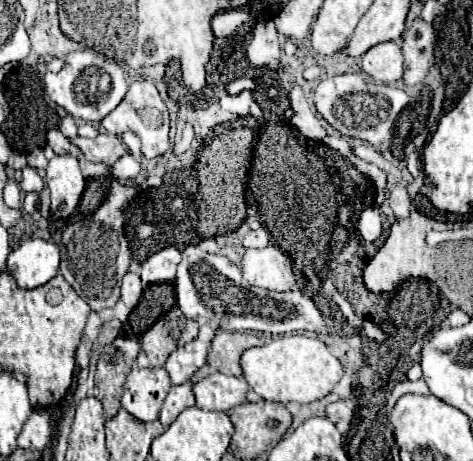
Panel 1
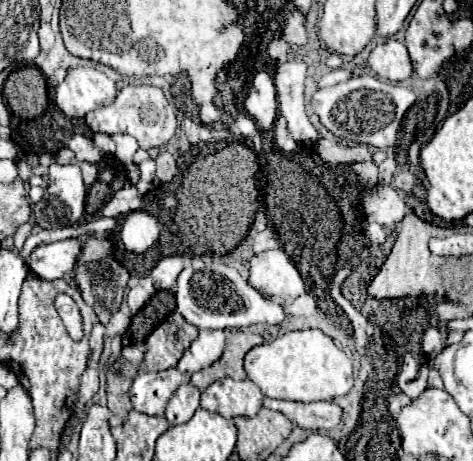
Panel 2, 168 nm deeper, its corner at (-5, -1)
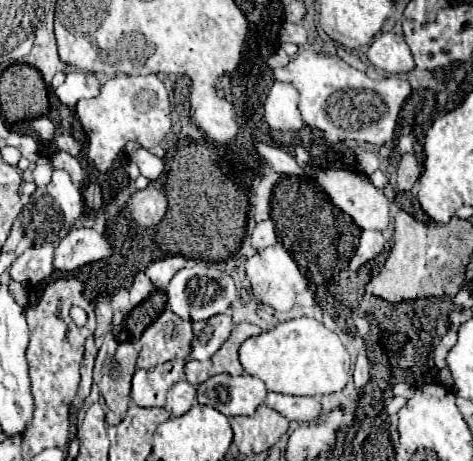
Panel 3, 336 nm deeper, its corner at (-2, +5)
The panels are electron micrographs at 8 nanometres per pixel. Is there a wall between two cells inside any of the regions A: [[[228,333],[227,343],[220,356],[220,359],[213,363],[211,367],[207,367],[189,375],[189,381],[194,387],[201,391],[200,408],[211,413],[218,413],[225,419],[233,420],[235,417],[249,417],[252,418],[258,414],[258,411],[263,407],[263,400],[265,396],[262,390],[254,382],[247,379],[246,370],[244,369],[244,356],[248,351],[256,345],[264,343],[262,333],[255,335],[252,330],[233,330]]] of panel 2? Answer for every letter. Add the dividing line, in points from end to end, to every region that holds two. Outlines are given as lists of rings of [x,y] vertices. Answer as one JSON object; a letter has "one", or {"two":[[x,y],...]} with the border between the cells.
{"A":{"two":[[246,378],[234,379],[224,376],[214,380],[201,392]]}}

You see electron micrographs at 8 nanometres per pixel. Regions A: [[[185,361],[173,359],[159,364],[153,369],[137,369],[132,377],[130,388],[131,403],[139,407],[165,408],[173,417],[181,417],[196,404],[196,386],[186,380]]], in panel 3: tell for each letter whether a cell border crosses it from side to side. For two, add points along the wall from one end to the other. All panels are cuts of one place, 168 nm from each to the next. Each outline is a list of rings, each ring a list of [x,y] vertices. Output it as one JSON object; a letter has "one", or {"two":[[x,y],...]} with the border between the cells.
{"A":{"two":[[185,380],[178,380],[166,392],[164,407]]}}

